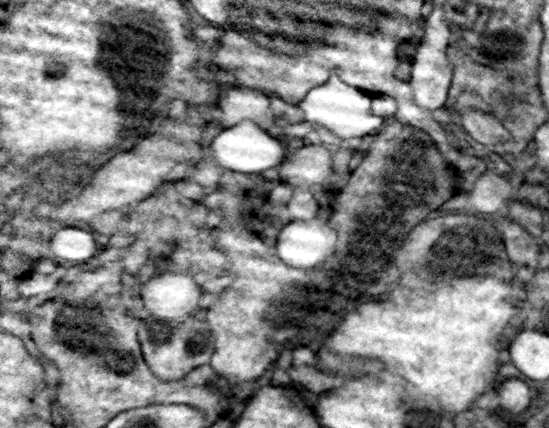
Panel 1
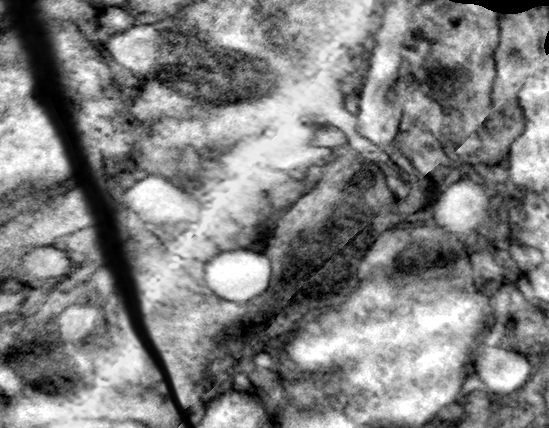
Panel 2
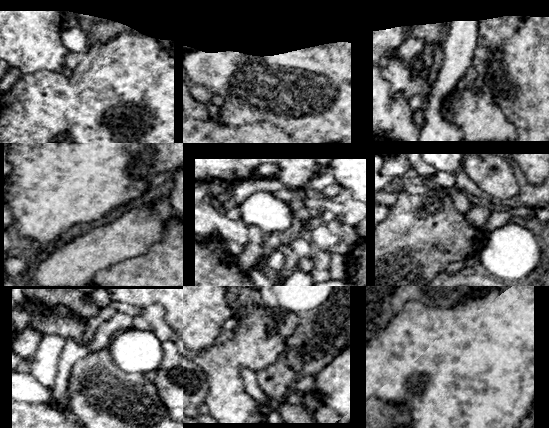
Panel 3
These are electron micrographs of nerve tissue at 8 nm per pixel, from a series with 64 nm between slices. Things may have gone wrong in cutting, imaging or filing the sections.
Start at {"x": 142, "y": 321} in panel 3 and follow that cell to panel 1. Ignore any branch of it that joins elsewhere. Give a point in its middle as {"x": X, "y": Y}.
{"x": 137, "y": 255}

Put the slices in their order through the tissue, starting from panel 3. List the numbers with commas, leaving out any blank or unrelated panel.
3, 2, 1

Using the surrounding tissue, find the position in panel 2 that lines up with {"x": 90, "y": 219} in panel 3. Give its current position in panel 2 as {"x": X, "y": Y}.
{"x": 47, "y": 188}

